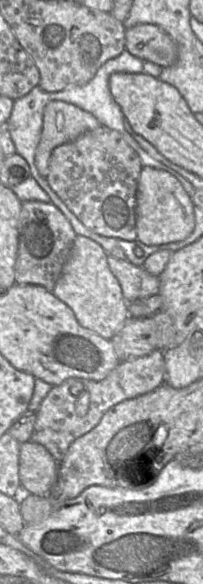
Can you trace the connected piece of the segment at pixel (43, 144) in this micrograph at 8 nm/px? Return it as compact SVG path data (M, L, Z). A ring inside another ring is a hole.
M53 100L44 108L43 126L35 152L35 165L46 178L52 151L69 143L82 134L100 126L99 121L89 112L73 104Z

